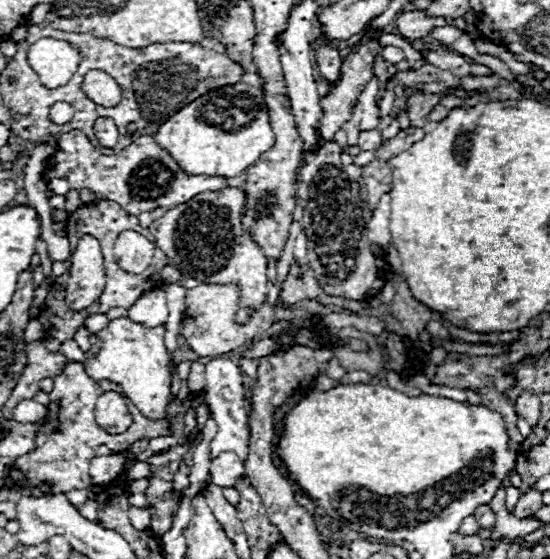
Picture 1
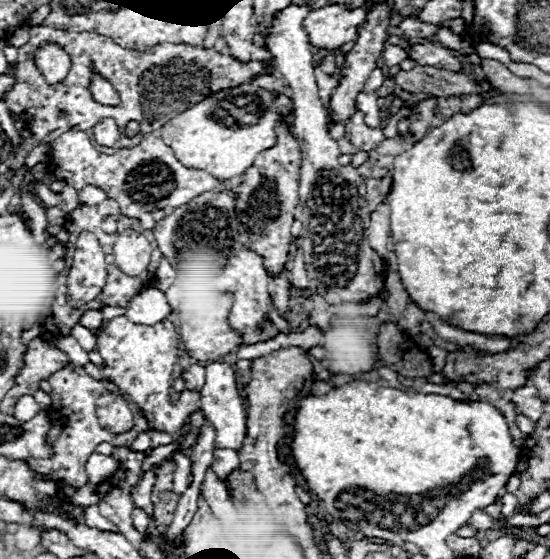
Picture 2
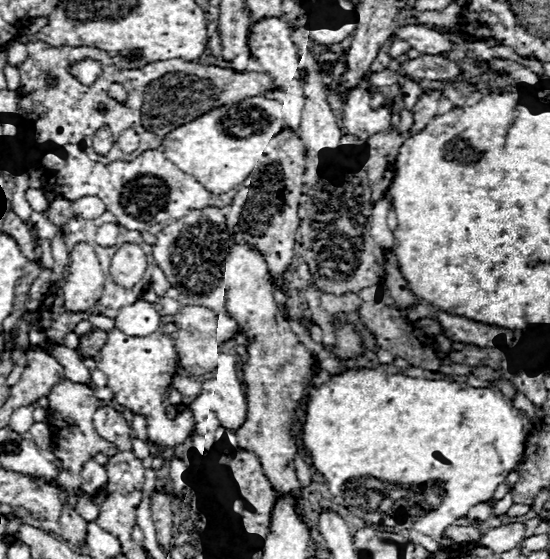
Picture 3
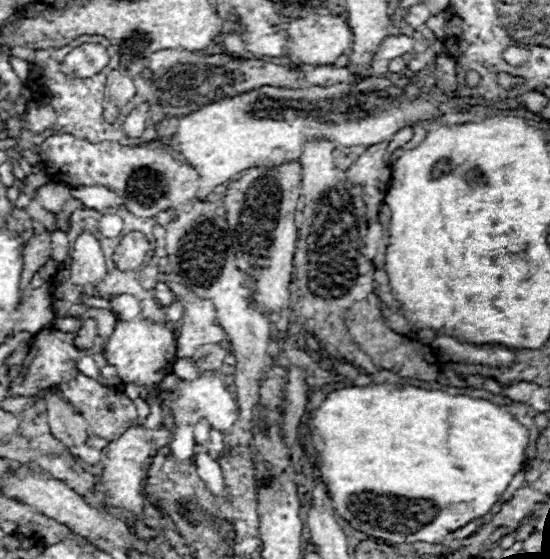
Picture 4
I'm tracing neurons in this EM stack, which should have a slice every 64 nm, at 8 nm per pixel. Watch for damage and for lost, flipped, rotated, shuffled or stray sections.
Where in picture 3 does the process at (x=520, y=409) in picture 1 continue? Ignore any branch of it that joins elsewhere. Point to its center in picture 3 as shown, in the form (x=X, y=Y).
(x=531, y=383)

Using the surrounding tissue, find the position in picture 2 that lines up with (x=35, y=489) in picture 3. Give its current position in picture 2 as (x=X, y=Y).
(x=39, y=476)

